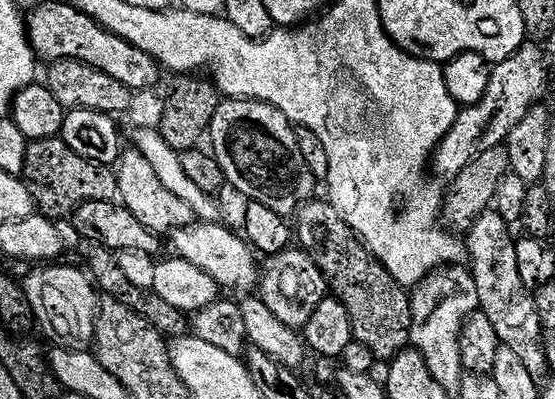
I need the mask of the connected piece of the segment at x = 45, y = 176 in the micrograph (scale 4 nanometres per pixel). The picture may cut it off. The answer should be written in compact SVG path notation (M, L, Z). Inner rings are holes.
M62 138L55 140L33 140L29 143L26 150L26 166L24 167L24 175L22 177L25 184L32 192L33 198L36 199L37 209L43 215L52 218L64 208L64 204L69 210L81 208L88 200L111 200L117 191L116 174L111 167L104 166L99 169L100 180L104 183L104 189L99 192L98 189L88 189L84 185L84 180L80 176L92 176L98 172L97 165L91 164L88 160L83 160L78 154L74 154L74 150L70 150L70 146L66 146L66 142ZM65 192L68 197L63 200L60 195Z

